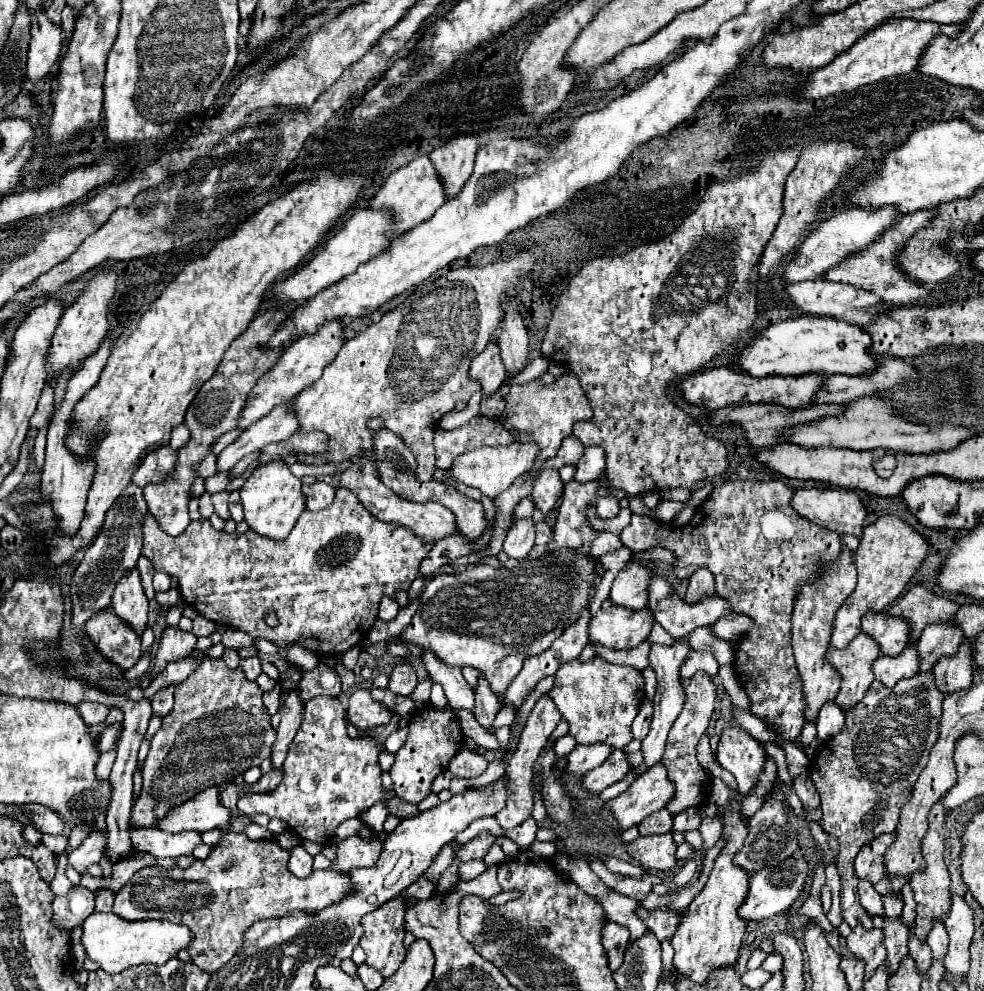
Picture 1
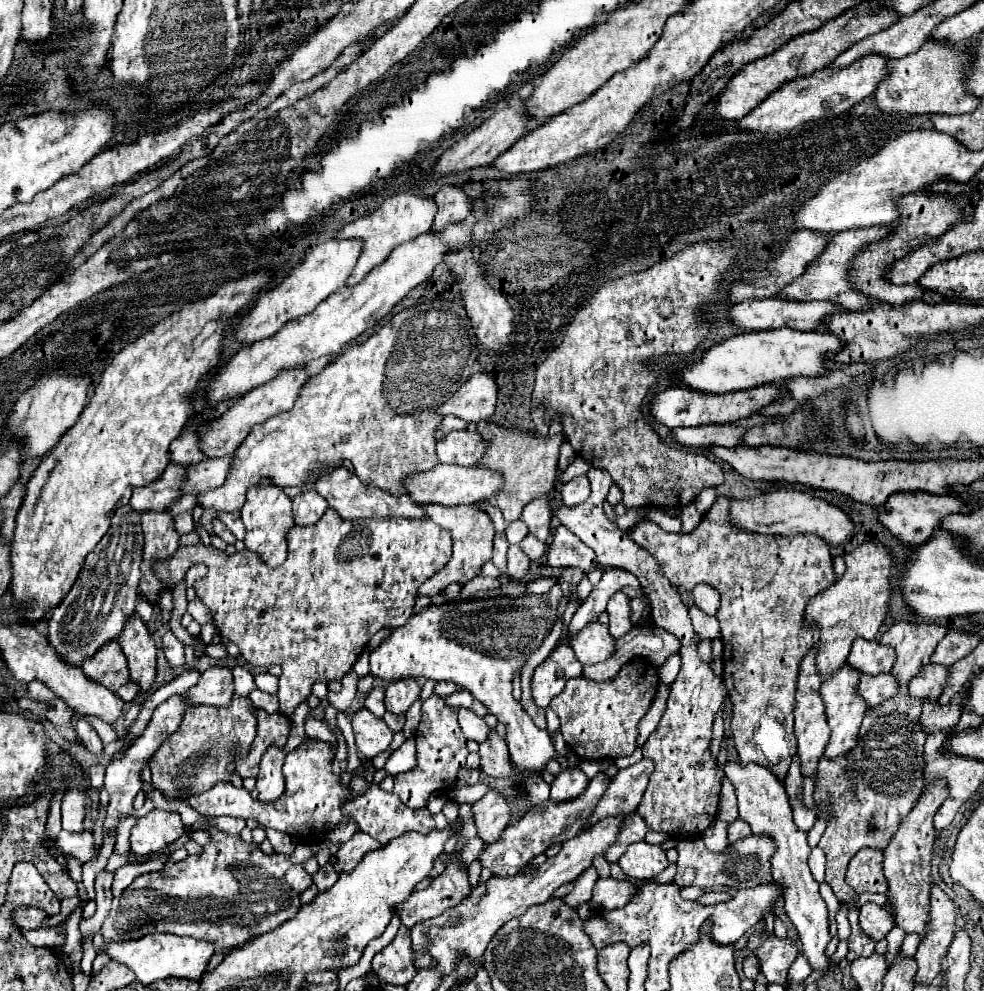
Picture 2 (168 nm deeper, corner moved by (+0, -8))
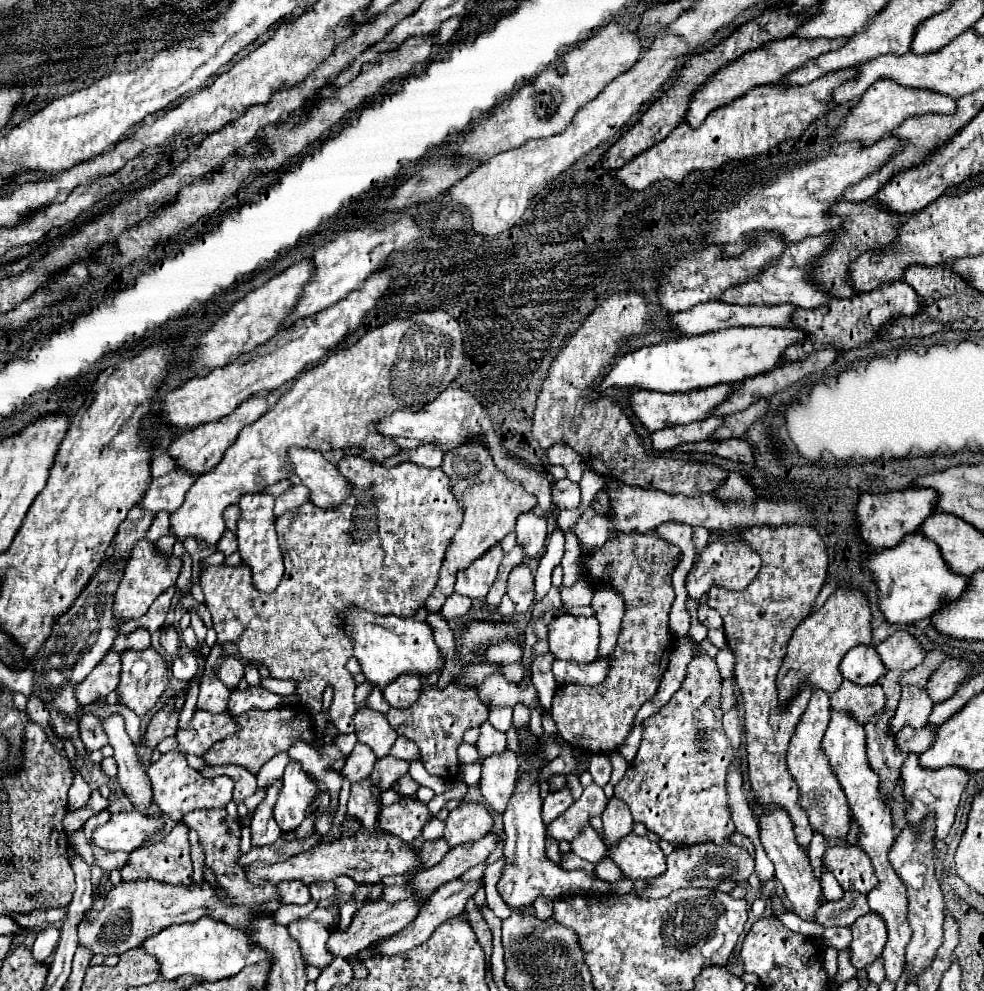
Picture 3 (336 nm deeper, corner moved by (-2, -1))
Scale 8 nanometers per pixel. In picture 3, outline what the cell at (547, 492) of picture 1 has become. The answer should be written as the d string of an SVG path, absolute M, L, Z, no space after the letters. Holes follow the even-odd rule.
M537 509L521 513L517 517L515 533L517 533L517 543L523 545L523 549L527 549L527 559L533 559L545 547L547 519Z

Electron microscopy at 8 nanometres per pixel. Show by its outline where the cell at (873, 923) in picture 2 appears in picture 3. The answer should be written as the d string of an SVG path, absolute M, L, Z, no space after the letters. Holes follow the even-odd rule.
M865 913L853 925L851 941L851 963L857 969L865 969L873 959L877 959L887 943L887 925L879 913Z

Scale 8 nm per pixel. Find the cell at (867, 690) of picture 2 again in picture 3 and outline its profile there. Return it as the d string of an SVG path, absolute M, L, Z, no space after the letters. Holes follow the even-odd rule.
M843 681L843 685L831 695L831 709L849 711L859 723L867 723L871 715L885 707L885 691L879 683L857 685L853 681Z

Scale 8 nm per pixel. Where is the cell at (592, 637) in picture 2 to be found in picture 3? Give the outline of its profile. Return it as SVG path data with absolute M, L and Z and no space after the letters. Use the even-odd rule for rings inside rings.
M563 613L549 623L547 639L555 659L591 663L599 653L599 621Z

